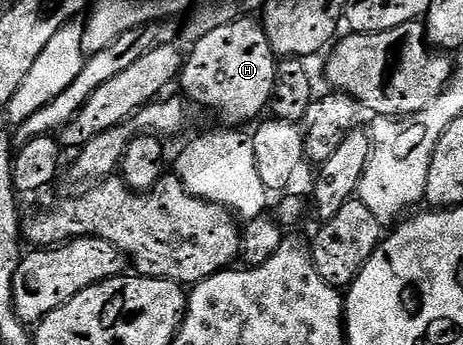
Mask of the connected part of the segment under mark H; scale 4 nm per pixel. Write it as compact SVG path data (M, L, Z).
M238 18L227 22L219 26L219 30L211 30L211 34L202 36L192 48L193 53L190 56L188 53L179 77L180 91L190 101L206 104L229 126L241 126L244 120L256 121L262 115L260 112L268 109L275 90L279 60L260 19Z

